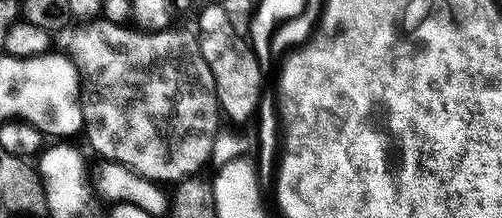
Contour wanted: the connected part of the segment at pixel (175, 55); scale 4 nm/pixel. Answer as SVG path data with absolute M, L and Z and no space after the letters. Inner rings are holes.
M105 18L79 24L82 24L79 28L74 26L57 33L56 40L84 75L82 122L91 150L99 152L109 163L128 166L149 180L181 182L197 177L201 173L198 171L211 163L212 142L220 130L218 91L212 70L204 62L197 35L176 26L138 33L130 26L113 24Z

